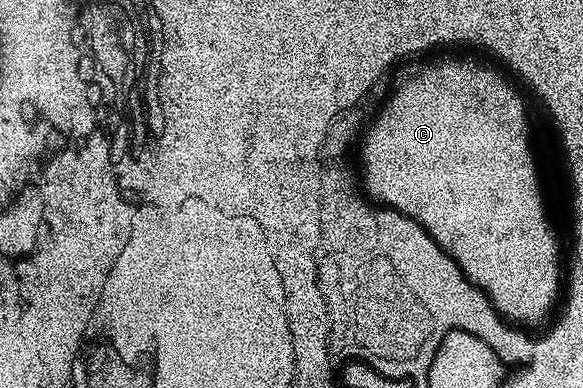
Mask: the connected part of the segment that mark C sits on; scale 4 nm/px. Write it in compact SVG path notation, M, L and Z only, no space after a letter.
M449 56L446 60L429 59L433 58L406 63L400 69L402 72L398 76L396 73L395 83L387 99L372 117L368 127L364 129L365 141L361 144L361 172L359 168L359 180L364 191L378 205L396 208L398 212L409 216L426 230L445 228L443 244L448 249L449 256L468 280L476 281L477 276L481 276L479 287L493 305L497 304L497 296L559 296L563 288L561 244L557 241L557 228L553 225L553 216L549 213L548 202L545 201L545 184L541 181L541 168L537 165L537 156L533 153L533 140L529 137L529 112L525 109L524 98L521 97L522 89L504 71L496 72L495 69L488 68L485 64L476 64L473 60L460 60L457 56Z

